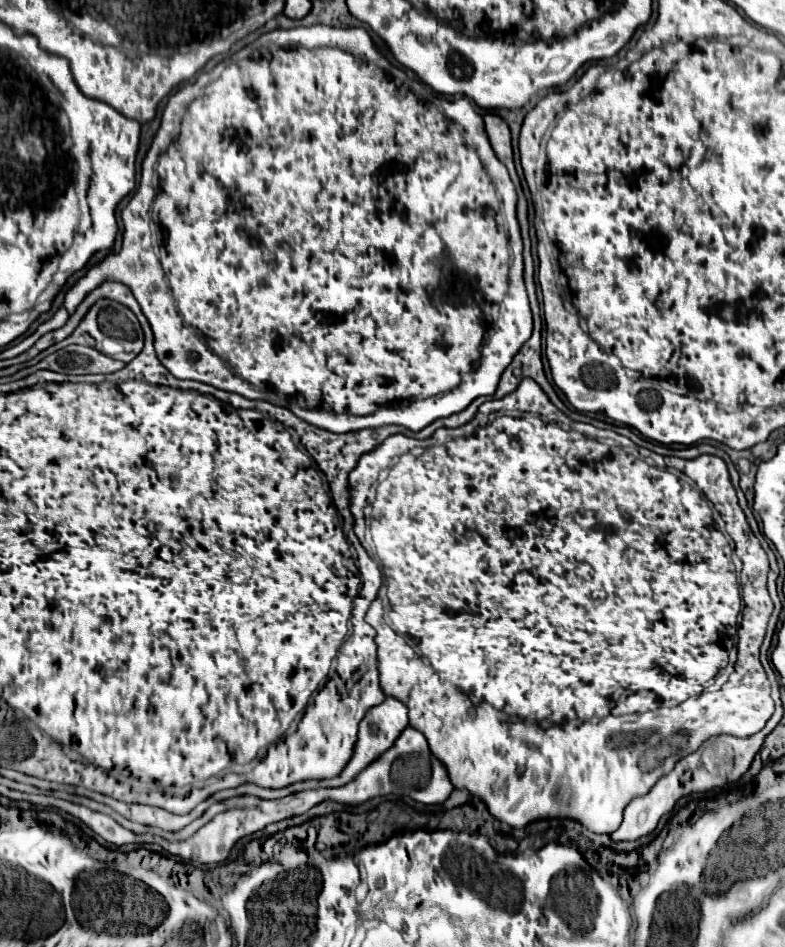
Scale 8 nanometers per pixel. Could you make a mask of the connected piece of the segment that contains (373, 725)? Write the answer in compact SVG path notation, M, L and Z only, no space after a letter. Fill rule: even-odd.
M386 698L386 702L382 702L382 706L376 706L374 710L370 710L370 714L366 714L366 718L362 720L362 726L360 726L360 732L358 732L358 746L356 746L356 752L354 752L354 758L348 762L346 770L338 776L338 778L330 778L330 780L306 780L306 782L296 782L296 784L290 784L282 790L266 790L266 788L260 788L260 786L254 786L254 784L244 784L242 788L236 788L236 796L242 796L242 794L252 794L252 796L258 796L258 798L266 798L266 800L276 800L276 798L284 798L284 796L290 796L290 794L296 794L300 790L314 790L314 788L338 788L338 786L344 786L348 782L352 782L368 764L372 764L374 760L378 760L394 742L396 738L402 734L402 730L408 728L408 708L398 702L396 698Z

